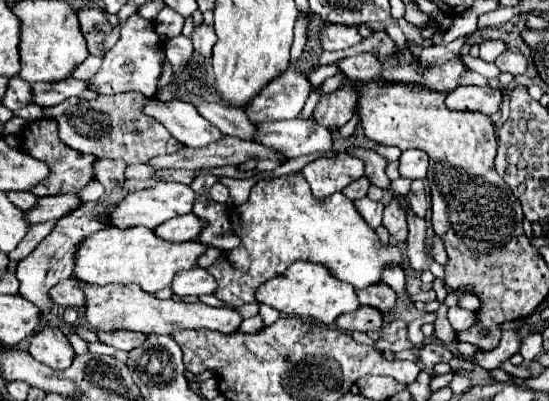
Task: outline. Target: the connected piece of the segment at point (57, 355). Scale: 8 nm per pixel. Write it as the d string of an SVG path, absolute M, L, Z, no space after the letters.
M45 327L43 331L39 331L31 339L31 345L27 351L39 363L43 363L55 371L67 369L75 359L75 351L73 351L67 335L57 327Z

